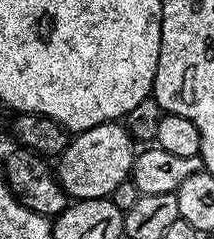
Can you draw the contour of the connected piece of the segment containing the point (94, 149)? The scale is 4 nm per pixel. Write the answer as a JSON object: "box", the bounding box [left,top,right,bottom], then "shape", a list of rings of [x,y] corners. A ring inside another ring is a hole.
{"box":[55,122,135,200],"shape":[[[120,122],[104,123],[86,131],[76,132],[63,153],[56,156],[55,174],[70,200],[108,199],[119,183],[133,174],[135,140]]]}

